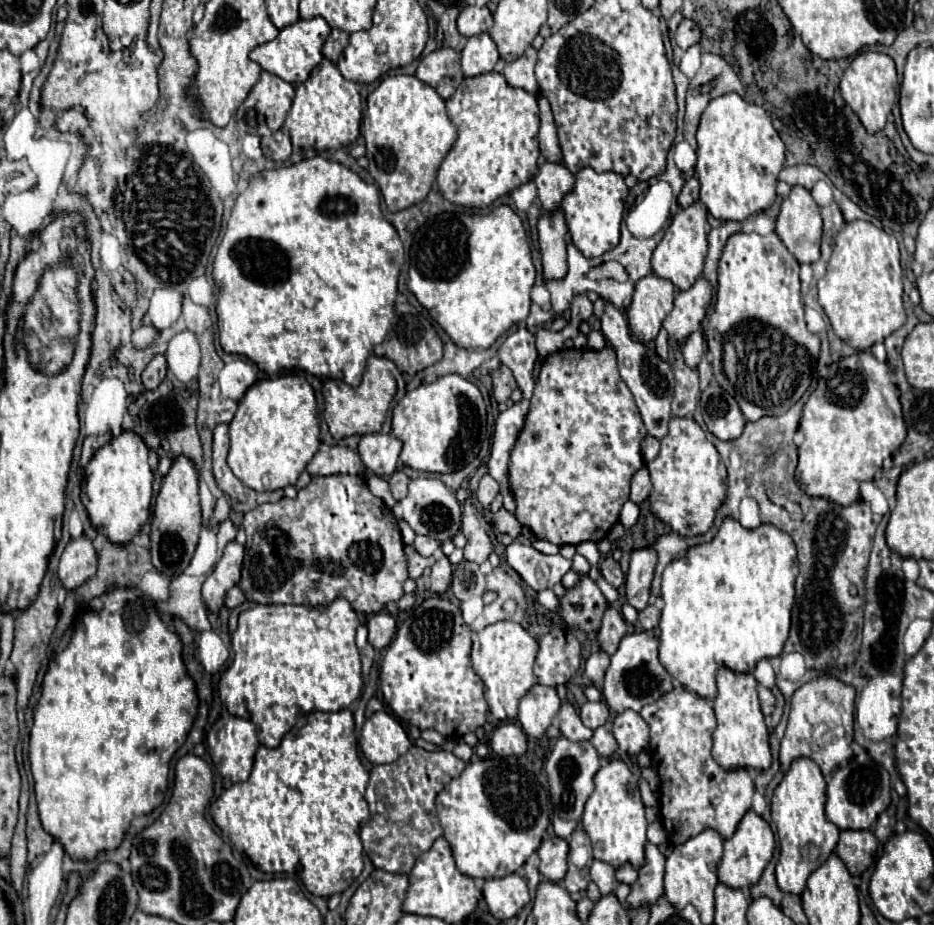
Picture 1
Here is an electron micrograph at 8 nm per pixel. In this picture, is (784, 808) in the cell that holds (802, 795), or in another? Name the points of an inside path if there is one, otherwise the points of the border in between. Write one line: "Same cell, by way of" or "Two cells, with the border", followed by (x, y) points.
Same cell, by way of (796, 805)

